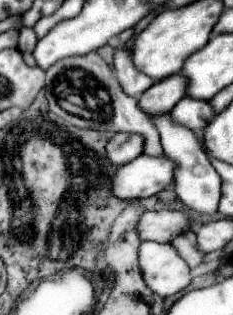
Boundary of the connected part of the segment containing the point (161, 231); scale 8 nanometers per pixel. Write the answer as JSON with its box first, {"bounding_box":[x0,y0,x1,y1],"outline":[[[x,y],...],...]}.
{"bounding_box":[135,210,189,242],"outline":[[[173,210],[145,212],[145,216],[137,220],[135,230],[139,232],[141,240],[169,242],[175,234],[189,230],[189,222],[185,212],[173,212]]]}

